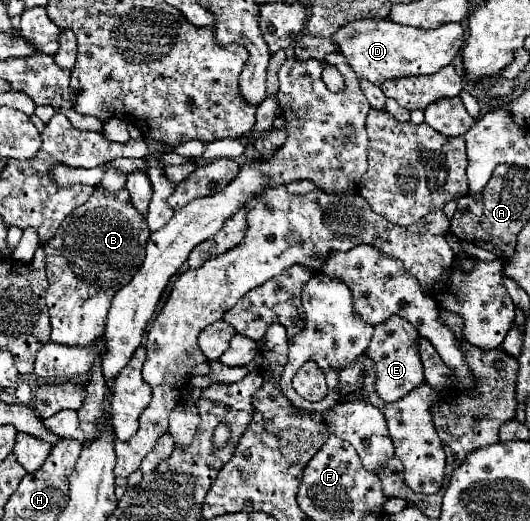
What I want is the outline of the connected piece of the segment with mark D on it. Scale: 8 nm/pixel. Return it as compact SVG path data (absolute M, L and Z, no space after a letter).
M372 17L350 21L334 33L332 41L340 45L340 53L346 57L358 77L366 77L374 85L380 85L386 79L436 73L438 69L446 67L454 59L454 55L464 47L464 37L466 29L462 23L446 23L428 31L418 27L394 25L394 21L390 21L388 17Z

